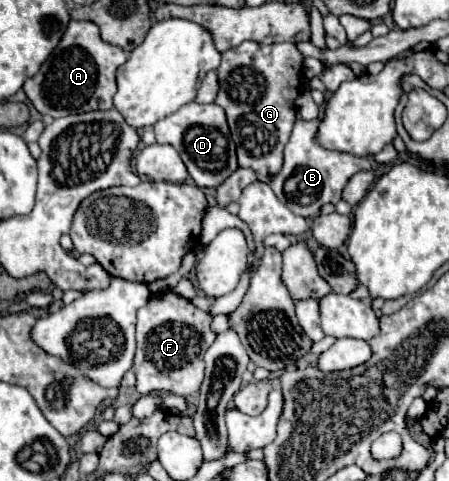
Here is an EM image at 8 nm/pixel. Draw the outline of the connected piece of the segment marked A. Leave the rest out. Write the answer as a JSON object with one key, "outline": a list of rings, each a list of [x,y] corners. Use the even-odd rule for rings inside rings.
{"outline":[[[70,21],[62,41],[40,67],[40,71],[24,83],[24,93],[38,113],[50,117],[66,117],[72,113],[106,111],[112,107],[116,93],[116,69],[126,63],[126,51],[104,43],[98,27],[90,21]]]}

